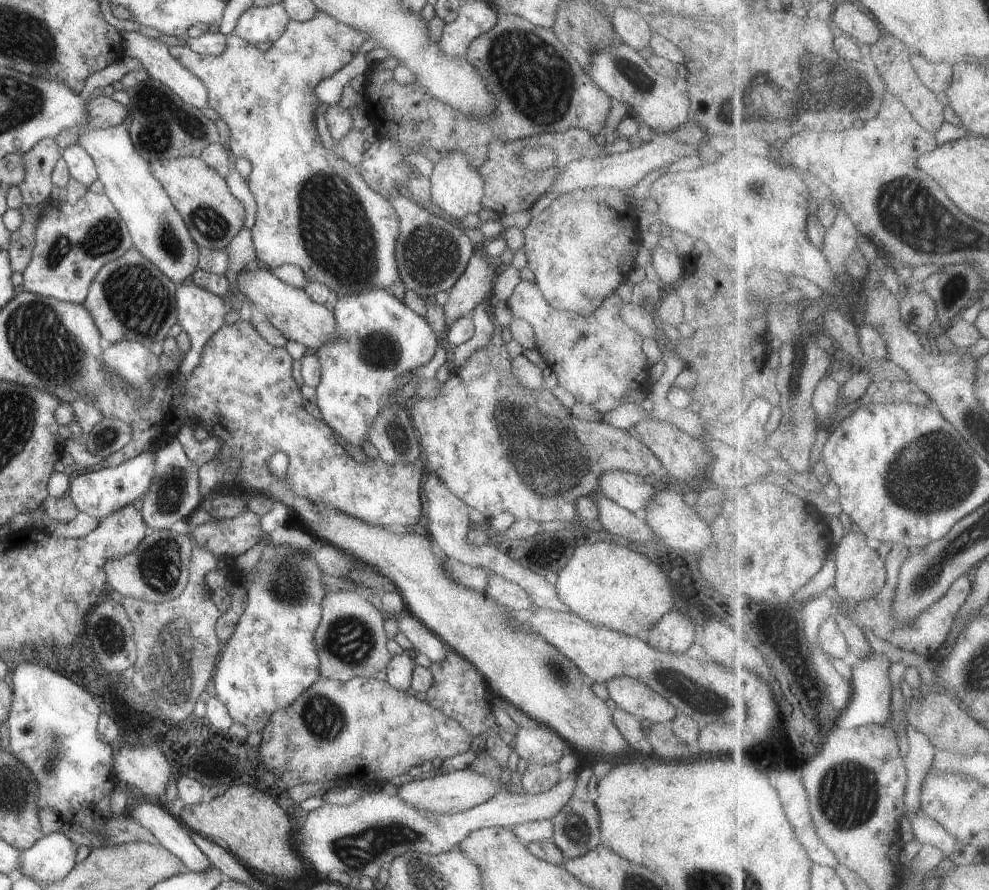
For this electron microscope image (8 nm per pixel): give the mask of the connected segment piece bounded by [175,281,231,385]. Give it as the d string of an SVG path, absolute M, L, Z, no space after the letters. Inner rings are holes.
M191 281L178 284L175 293L177 323L182 326L191 341L191 348L187 351L186 357L179 361L178 382L184 385L187 377L199 366L203 347L208 340L220 329L223 328L224 318L231 311L222 297L211 294L208 290L194 285Z

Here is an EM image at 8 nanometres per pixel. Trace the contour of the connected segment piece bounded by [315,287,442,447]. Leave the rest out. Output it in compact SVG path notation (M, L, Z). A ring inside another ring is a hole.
M370 287L359 294L336 296L333 303L333 314L341 336L315 352L321 365L321 380L316 386L316 404L322 413L323 422L331 430L348 443L362 447L362 441L367 440L369 427L383 407L408 409L409 402L393 403L390 392L403 385L397 382L399 376L414 374L416 368L429 363L442 340L431 330L424 317L415 314L404 302L384 288Z

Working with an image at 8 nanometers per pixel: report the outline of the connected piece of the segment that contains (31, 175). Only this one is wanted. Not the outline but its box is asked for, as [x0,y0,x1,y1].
[18,139,61,207]

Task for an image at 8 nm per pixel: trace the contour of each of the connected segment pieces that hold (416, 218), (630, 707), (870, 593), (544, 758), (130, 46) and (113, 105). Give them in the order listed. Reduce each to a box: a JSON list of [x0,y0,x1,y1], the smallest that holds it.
[[390,193,474,300],[606,676,678,726],[835,530,888,603],[514,724,568,764],[121,32,209,112],[87,96,128,127]]

